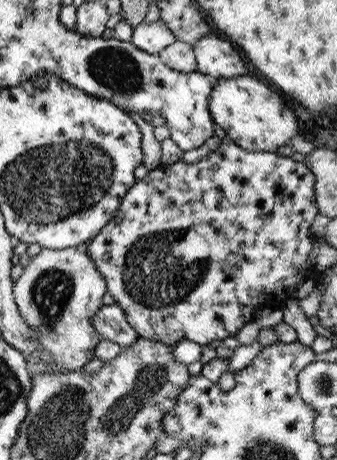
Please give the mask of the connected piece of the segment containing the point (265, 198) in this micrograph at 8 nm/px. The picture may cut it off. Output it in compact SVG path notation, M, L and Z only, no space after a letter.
M225 136L221 139L219 147L197 162L186 163L181 159L166 166L159 165L148 171L143 178L136 179L123 196L119 209L115 211L111 220L86 243L85 253L94 261L97 271L106 281L107 293L113 298L114 304L123 311L126 322L135 330L138 337L168 344L169 348L175 347L175 343L181 340L192 341L200 346L215 339L223 340L225 337L235 336L258 311L281 308L287 299L294 296L295 285L304 278L305 259L314 242L315 236L311 234L309 226L319 214L314 205L313 184L313 174L303 161L297 162L277 152L243 150Z

